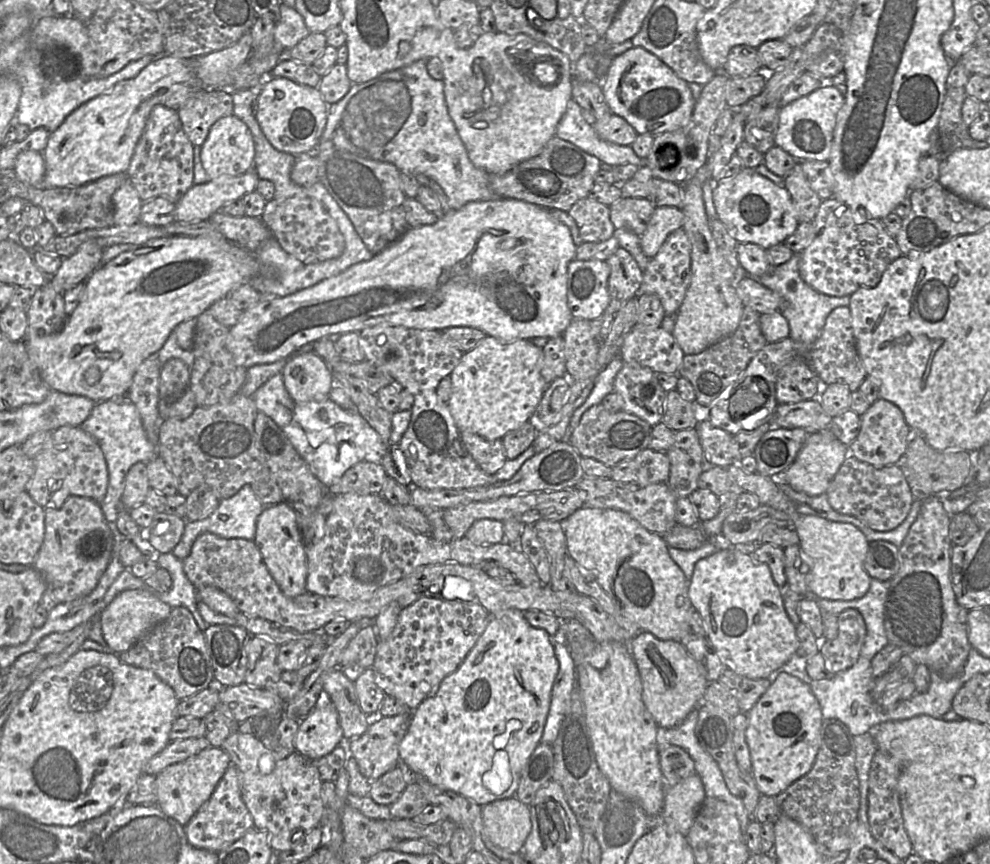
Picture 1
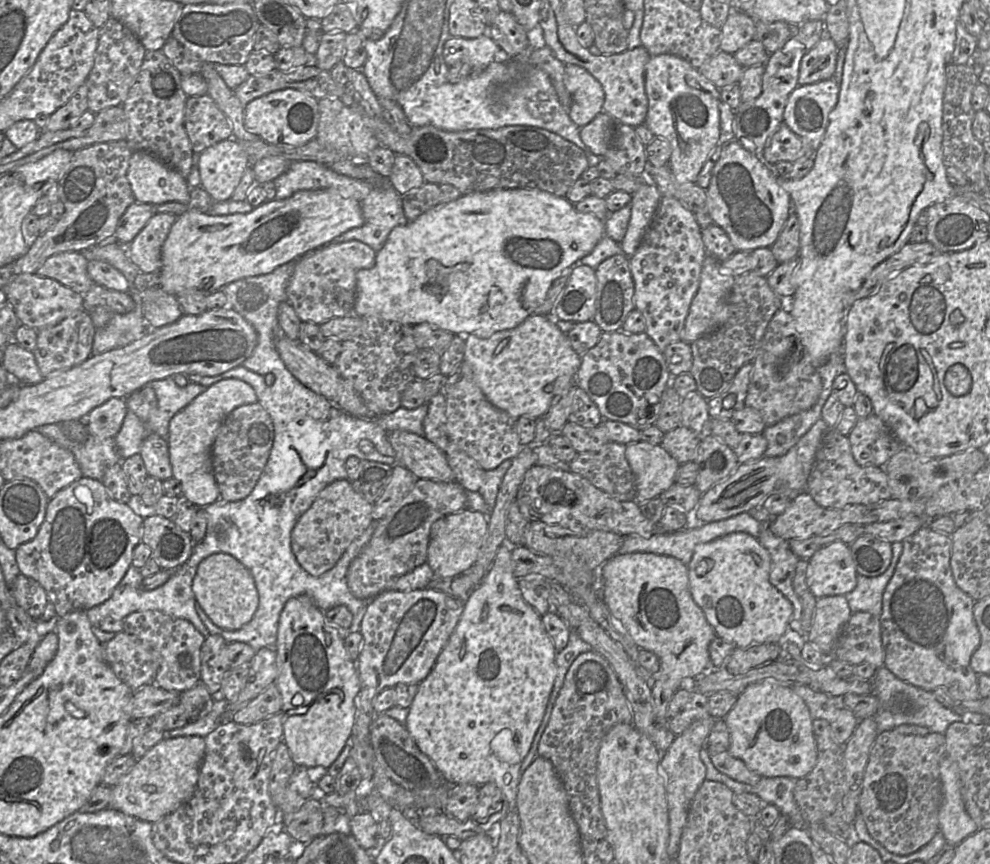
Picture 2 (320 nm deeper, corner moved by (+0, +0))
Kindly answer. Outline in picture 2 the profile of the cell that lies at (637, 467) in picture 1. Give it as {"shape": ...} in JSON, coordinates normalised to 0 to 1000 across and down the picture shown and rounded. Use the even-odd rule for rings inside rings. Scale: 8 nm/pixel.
{"shape":[[[615,512],[603,523],[584,524],[575,536],[576,545],[596,557],[604,566],[626,580],[641,579],[642,553],[632,531],[631,514]]]}

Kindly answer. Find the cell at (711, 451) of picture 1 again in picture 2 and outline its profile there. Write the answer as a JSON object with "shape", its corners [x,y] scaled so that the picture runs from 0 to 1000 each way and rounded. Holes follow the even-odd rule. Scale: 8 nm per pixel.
{"shape":[[[686,493],[671,502],[667,516],[688,538],[702,534],[707,510],[708,503],[691,493]]]}

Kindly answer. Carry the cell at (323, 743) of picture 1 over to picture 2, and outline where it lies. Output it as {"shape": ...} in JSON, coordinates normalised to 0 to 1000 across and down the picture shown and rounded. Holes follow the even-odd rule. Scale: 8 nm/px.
{"shape":[[[310,689],[296,691],[289,697],[281,720],[279,756],[281,779],[277,791],[285,806],[285,819],[283,824],[286,824],[286,858],[290,862],[299,887],[305,887],[308,889],[332,889],[341,877],[349,862],[349,859],[355,852],[356,843],[359,837],[360,807],[363,803],[365,795],[363,778],[361,775],[361,766],[354,762],[351,751],[348,750],[345,730],[332,720],[328,713],[328,708],[321,704],[317,696]]]}

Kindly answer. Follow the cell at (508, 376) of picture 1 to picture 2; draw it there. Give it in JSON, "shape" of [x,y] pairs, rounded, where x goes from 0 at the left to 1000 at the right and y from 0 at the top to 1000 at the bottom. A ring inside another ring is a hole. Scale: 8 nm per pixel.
{"shape":[[[538,363],[520,380],[497,387],[466,388],[470,391],[469,419],[472,420],[490,459],[502,472],[516,483],[547,484],[554,476],[559,461],[582,443],[588,412],[578,403],[573,387],[562,376],[559,366]]]}

